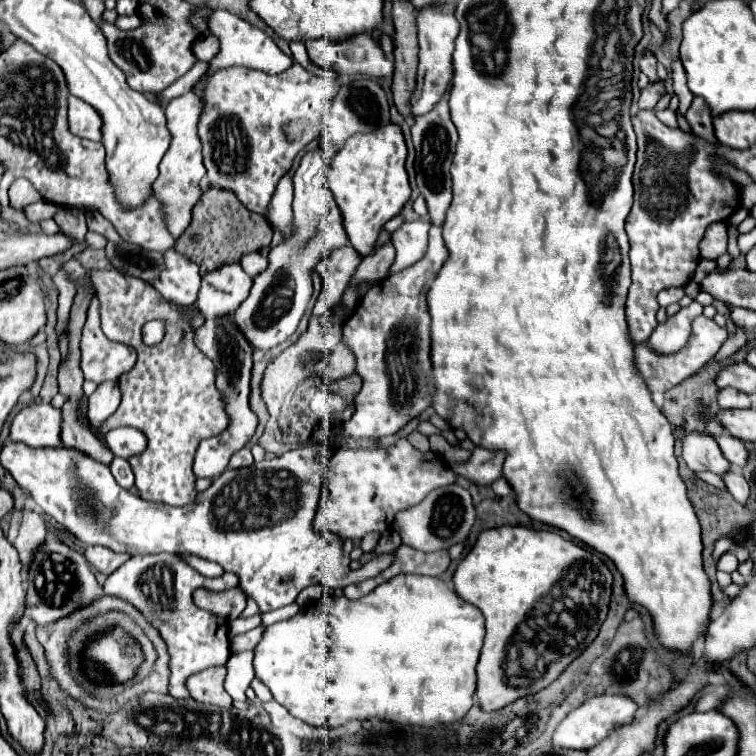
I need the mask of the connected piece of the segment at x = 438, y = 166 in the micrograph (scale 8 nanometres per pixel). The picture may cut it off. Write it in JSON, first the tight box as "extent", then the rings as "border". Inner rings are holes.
{"extent":[412,82,458,226],"border":[[[452,82],[448,86],[446,94],[440,98],[440,102],[436,102],[436,106],[428,114],[414,118],[414,126],[412,126],[412,142],[416,148],[416,164],[414,164],[416,166],[416,182],[418,182],[420,194],[426,198],[428,214],[430,214],[434,226],[444,224],[444,216],[446,216],[446,210],[452,200],[450,164],[452,164],[452,158],[456,152],[458,134],[456,134],[456,126],[454,126],[454,122],[450,118],[450,110],[448,110],[450,90],[452,90]]]}

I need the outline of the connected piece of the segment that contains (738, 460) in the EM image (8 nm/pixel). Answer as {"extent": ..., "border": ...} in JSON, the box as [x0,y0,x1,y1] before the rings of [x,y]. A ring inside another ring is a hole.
{"extent":[718,434,748,468],"border":[[[720,434],[718,436],[718,446],[720,446],[724,458],[732,466],[738,466],[738,468],[744,466],[746,458],[748,458],[748,448],[746,448],[746,444],[742,440],[738,440],[738,438],[730,436],[730,434]]]}

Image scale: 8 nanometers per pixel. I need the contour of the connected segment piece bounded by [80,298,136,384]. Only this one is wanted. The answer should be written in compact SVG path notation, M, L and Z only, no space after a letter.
M96 298L88 308L88 318L82 328L80 342L80 368L86 380L102 384L106 380L118 380L136 362L136 352L120 342L112 342L100 330L100 314Z

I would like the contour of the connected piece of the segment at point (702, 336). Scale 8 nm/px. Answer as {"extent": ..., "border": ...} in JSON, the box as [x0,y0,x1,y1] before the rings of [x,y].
{"extent":[636,316,728,392],"border":[[[698,316],[692,322],[690,340],[688,340],[688,344],[682,350],[664,356],[664,354],[656,354],[648,346],[648,342],[640,342],[636,346],[636,366],[638,366],[640,374],[644,376],[644,380],[648,382],[650,392],[666,392],[666,390],[674,388],[676,384],[680,384],[682,380],[686,380],[688,376],[692,376],[696,370],[700,370],[708,360],[712,360],[726,338],[728,338],[728,332],[724,328],[720,328],[714,320],[710,320],[706,316]]]}

